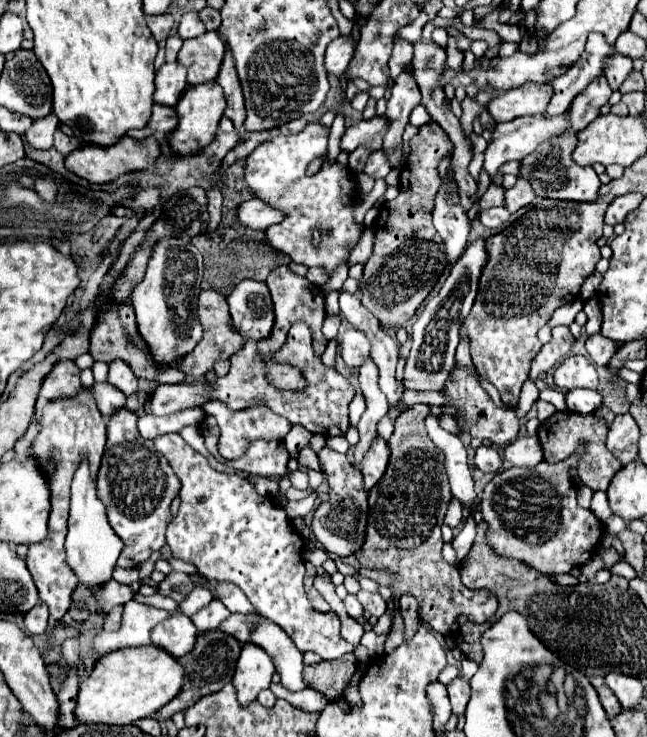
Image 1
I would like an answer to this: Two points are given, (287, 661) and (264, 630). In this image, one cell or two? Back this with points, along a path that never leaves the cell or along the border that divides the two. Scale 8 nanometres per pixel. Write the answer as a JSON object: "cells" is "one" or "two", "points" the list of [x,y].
{"cells":"one","points":[[281,643]]}

